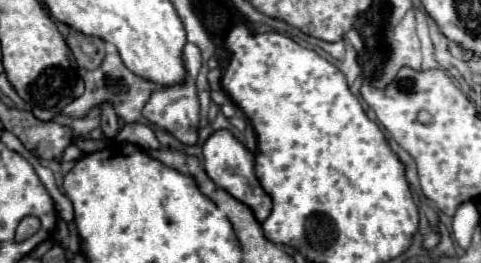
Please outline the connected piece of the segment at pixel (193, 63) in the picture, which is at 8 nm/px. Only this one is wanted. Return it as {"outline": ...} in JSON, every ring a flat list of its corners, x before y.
{"outline":[[186,44,184,46,184,68,186,68,186,78,180,84,172,84,172,86,162,86,158,88,150,100,146,102,142,116,150,122,156,124,164,130,168,130,174,138,178,138,182,144,196,144,198,138,198,112,200,112,200,104,198,104,198,92,196,92,196,76,202,64,202,56,200,50,194,44]]}

